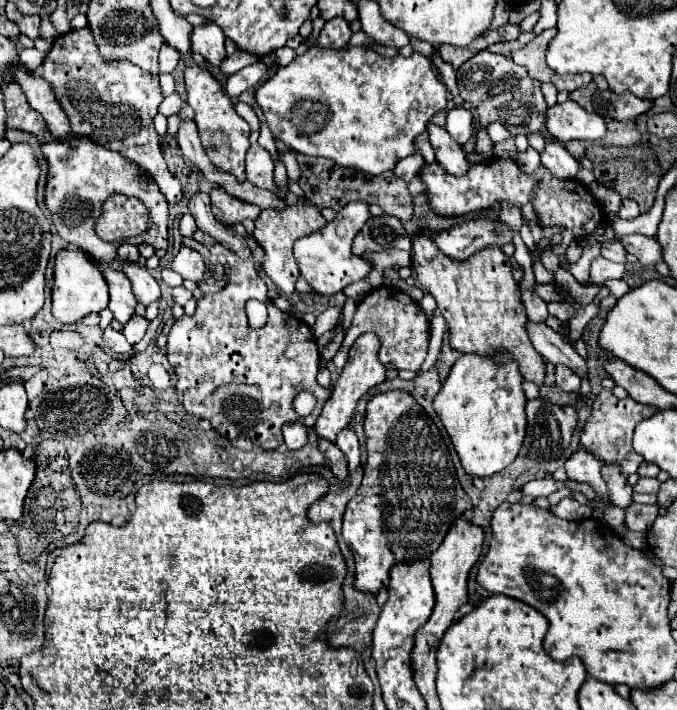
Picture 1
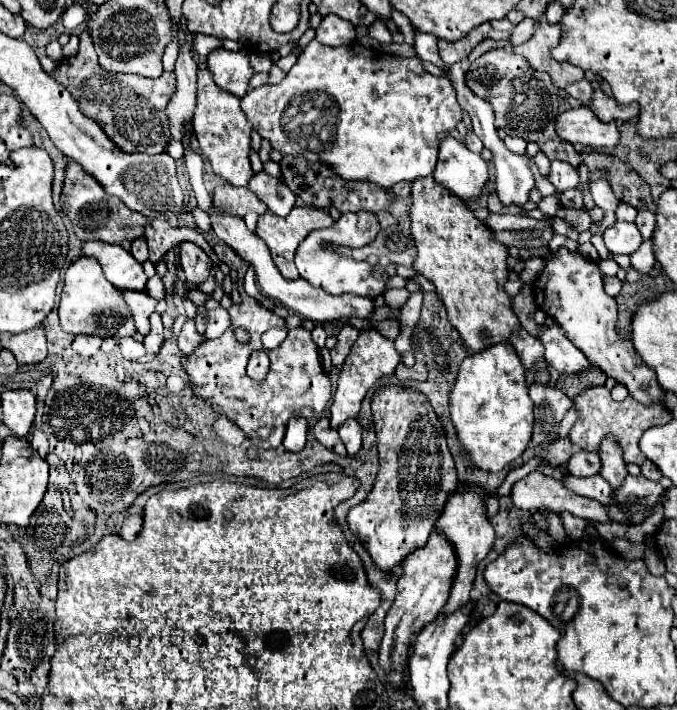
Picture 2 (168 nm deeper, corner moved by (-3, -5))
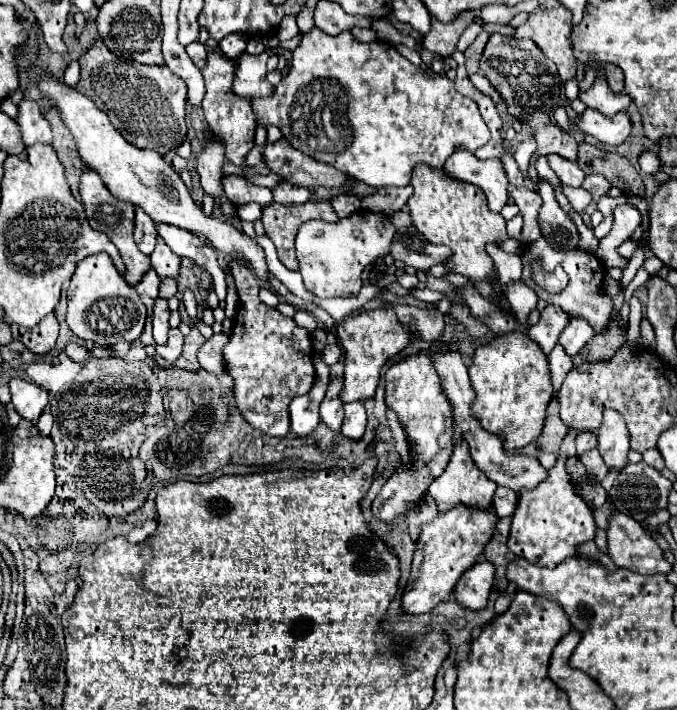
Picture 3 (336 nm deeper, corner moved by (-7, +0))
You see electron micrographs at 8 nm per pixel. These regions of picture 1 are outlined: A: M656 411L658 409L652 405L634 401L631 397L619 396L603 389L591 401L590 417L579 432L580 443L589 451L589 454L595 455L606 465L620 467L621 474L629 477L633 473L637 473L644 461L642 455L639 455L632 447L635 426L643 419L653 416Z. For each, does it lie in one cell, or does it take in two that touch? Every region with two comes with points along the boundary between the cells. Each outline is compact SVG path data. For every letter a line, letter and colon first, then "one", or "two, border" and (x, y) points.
A: one

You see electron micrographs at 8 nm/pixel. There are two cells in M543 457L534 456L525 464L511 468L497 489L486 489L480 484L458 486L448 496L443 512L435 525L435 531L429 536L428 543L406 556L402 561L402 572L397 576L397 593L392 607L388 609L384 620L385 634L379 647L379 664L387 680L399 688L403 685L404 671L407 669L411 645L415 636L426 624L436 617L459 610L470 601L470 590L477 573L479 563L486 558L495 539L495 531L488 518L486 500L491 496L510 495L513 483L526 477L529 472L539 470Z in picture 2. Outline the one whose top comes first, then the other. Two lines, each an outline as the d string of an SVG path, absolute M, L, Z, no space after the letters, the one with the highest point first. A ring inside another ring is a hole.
M534 456L532 460L528 460L525 464L511 468L497 489L486 489L483 485L470 483L462 487L458 486L456 491L448 496L447 504L445 504L443 512L436 522L435 531L453 544L453 551L455 551L457 557L457 571L453 577L449 598L439 615L441 619L443 619L444 615L451 615L451 612L459 610L460 607L463 607L463 604L467 604L471 600L470 590L472 590L474 577L477 573L476 568L486 558L489 550L492 549L495 531L490 519L486 516L487 511L486 506L484 506L486 500L493 495L497 497L510 495L513 483L526 477L529 472L539 470L538 466L544 463L543 459L541 456Z
M439 532L429 536L428 543L406 556L401 562L402 572L397 576L397 593L384 620L385 634L379 647L379 664L387 680L399 688L403 685L411 645L426 624L439 617L449 598L453 577L457 571L457 557L453 544Z

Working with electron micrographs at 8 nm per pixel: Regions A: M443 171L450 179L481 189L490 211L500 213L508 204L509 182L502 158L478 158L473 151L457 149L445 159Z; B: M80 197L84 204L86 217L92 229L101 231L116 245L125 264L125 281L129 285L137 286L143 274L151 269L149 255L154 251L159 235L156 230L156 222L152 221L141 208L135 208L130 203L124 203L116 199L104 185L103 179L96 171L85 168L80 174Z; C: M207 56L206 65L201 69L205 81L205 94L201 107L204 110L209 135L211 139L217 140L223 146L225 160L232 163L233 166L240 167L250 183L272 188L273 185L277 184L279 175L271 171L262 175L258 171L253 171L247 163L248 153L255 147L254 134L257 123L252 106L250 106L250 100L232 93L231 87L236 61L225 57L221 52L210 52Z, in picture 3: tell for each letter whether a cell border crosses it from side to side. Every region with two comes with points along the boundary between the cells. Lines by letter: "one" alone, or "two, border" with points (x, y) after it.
A: one
B: two, border (135, 208), (133, 240), (148, 256)
C: one

